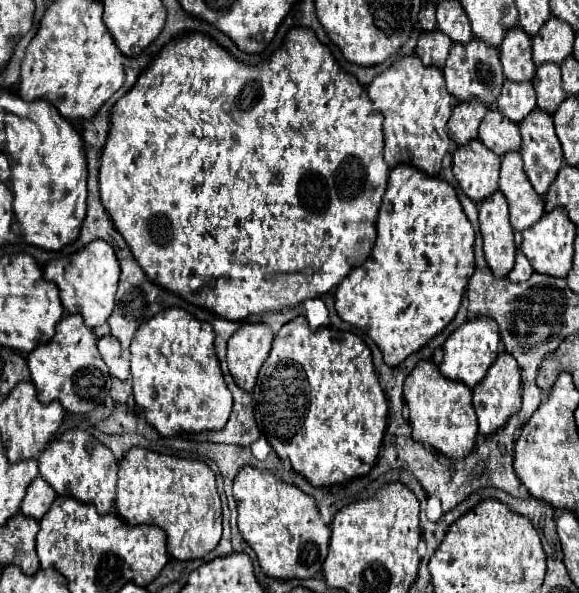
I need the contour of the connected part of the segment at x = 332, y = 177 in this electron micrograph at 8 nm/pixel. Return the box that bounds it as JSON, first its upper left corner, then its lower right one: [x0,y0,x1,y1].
[99,27,389,321]

